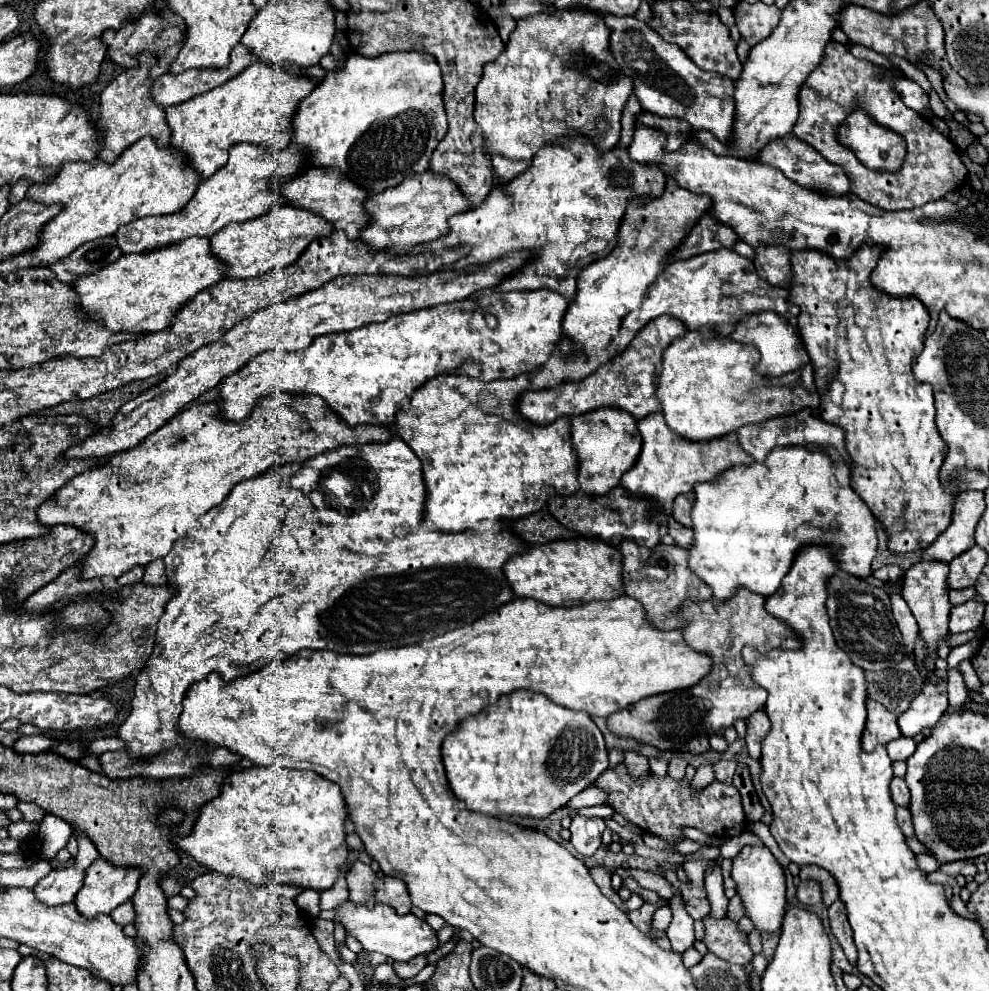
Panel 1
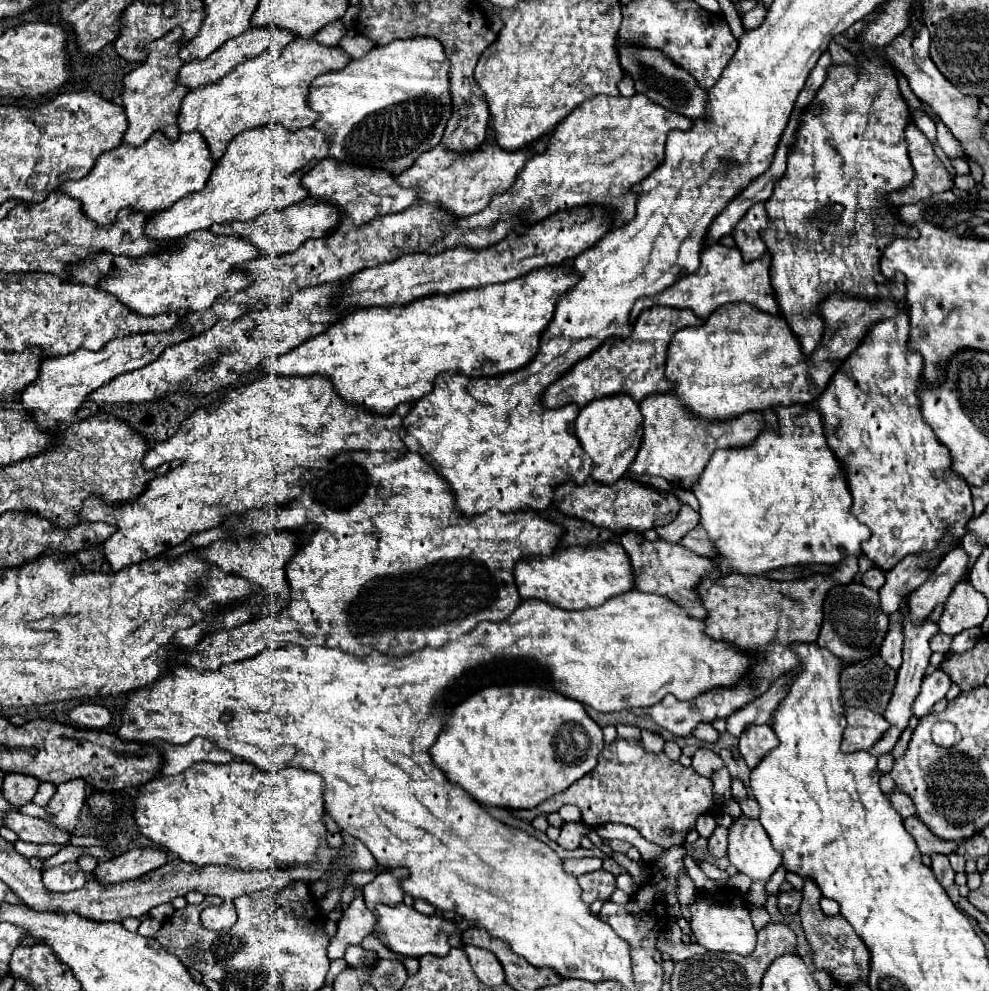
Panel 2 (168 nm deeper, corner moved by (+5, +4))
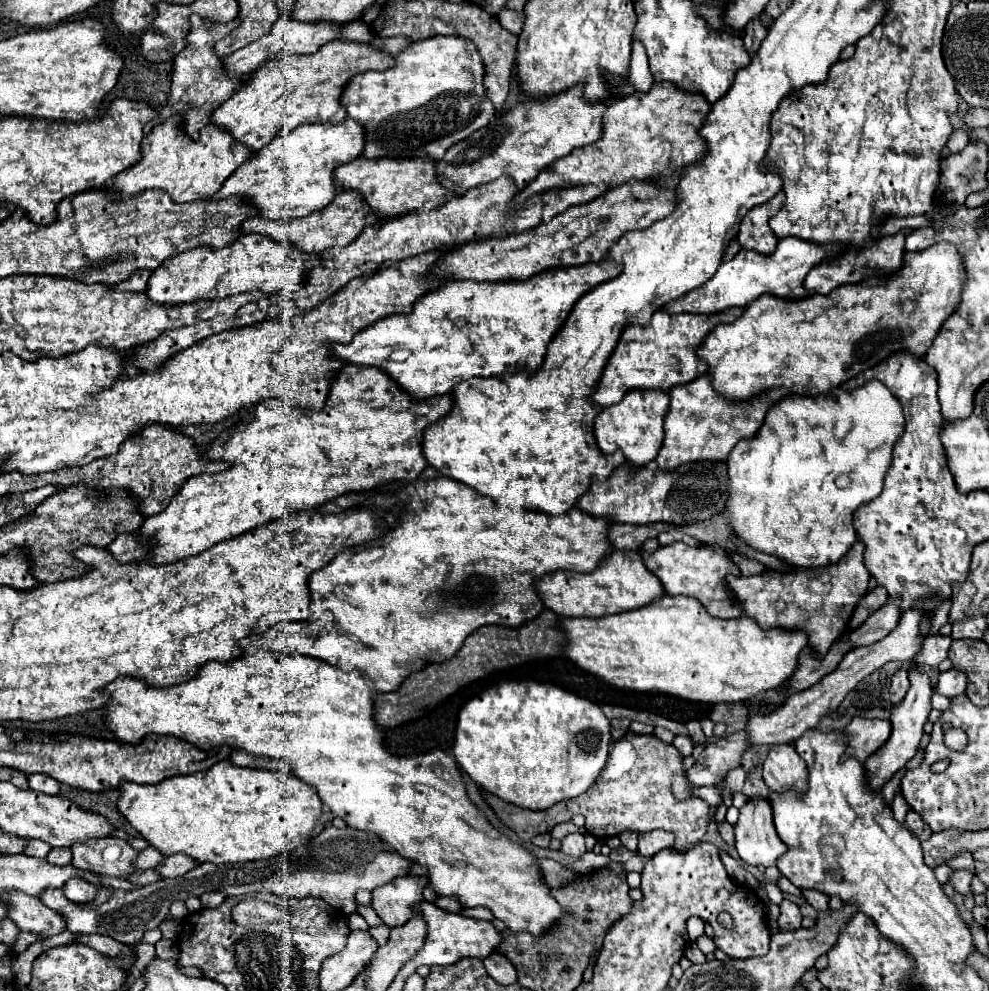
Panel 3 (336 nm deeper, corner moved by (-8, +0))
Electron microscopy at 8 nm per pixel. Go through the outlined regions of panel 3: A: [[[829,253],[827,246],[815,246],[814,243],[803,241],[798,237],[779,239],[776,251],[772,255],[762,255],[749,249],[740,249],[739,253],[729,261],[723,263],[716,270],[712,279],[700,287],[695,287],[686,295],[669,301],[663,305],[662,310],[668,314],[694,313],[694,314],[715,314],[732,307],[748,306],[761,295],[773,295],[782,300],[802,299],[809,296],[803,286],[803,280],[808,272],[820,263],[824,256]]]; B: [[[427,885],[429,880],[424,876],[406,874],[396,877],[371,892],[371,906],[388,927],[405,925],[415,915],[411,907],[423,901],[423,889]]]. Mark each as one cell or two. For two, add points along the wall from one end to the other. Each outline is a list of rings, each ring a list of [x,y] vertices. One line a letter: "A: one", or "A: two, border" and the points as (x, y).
A: one
B: one

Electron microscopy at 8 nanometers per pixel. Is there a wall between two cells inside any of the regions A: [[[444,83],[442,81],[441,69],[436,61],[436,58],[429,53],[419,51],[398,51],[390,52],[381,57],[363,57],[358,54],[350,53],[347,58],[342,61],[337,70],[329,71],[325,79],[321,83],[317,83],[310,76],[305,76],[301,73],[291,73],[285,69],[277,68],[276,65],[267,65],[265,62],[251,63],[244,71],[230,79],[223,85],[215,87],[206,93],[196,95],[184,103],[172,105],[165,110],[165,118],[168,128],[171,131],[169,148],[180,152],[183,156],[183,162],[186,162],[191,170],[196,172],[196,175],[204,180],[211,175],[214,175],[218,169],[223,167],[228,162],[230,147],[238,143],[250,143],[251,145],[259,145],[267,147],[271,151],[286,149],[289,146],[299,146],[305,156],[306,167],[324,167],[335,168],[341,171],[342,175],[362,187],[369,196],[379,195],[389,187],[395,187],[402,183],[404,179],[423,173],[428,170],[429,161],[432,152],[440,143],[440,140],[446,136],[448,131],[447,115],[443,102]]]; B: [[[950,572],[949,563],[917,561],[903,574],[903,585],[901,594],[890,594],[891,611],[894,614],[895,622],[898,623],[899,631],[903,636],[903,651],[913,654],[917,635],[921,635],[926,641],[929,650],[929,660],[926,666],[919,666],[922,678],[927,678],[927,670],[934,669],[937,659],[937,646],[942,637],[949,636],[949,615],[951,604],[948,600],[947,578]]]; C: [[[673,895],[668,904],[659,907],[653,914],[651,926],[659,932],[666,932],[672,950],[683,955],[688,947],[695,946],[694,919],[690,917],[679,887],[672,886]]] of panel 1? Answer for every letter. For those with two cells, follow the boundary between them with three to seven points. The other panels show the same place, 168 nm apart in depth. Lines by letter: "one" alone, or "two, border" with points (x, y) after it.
A: two, border (317, 83), (297, 105), (291, 118), (291, 145)
B: two, border (901, 593), (901, 597), (918, 625), (919, 633)
C: two, border (668, 904), (672, 918), (665, 931)

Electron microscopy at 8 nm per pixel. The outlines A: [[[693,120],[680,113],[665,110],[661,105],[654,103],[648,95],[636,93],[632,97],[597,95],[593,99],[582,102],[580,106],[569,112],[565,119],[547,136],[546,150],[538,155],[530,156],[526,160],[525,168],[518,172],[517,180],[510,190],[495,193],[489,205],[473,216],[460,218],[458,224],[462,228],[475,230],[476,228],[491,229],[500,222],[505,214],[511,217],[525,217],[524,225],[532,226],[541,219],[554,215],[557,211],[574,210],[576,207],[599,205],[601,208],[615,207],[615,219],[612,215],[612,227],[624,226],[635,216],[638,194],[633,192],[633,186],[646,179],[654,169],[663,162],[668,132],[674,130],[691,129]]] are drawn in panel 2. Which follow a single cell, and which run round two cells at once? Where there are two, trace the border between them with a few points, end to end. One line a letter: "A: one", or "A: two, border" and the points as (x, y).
A: one

